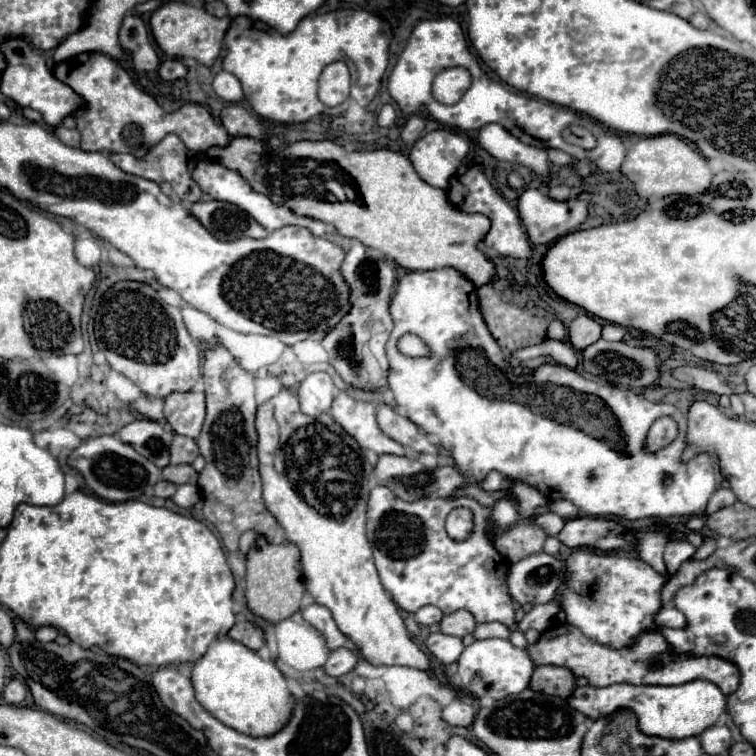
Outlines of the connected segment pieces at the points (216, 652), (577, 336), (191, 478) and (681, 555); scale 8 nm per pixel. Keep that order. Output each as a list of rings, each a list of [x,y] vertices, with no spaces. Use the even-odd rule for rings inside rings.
[[[225,637],[209,645],[207,653],[193,665],[191,675],[197,701],[219,721],[251,737],[271,737],[287,725],[295,699],[289,693],[283,673],[273,661],[265,661],[245,645]]]
[[[581,315],[569,325],[569,341],[577,351],[583,351],[587,345],[595,343],[599,337],[601,337],[601,323],[597,323],[589,315]]]
[[[169,465],[163,469],[163,479],[171,481],[173,485],[183,485],[183,483],[197,483],[197,471],[193,471],[191,465]]]
[[[669,541],[665,547],[665,565],[669,575],[674,575],[681,564],[694,555],[694,548],[687,541]]]

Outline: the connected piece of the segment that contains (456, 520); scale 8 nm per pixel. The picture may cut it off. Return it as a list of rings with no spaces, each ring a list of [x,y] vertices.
[[[465,507],[453,509],[453,511],[447,515],[445,529],[447,529],[447,535],[449,535],[453,541],[465,541],[467,537],[471,537],[473,513],[471,513],[469,509],[465,509]]]

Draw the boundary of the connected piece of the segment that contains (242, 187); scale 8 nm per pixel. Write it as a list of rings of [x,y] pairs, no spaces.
[[[201,161],[193,173],[193,179],[201,185],[201,189],[211,195],[213,199],[217,201],[227,201],[227,203],[233,203],[233,205],[239,205],[239,209],[243,209],[245,213],[251,213],[251,217],[255,217],[255,221],[259,221],[259,225],[263,225],[269,233],[275,231],[275,229],[281,229],[281,227],[287,227],[287,225],[299,225],[299,227],[305,227],[309,229],[311,233],[315,233],[317,237],[323,237],[325,235],[325,223],[321,221],[315,221],[315,219],[309,219],[309,217],[297,217],[293,215],[287,207],[277,207],[269,201],[267,195],[261,195],[261,193],[255,193],[249,183],[237,173],[237,171],[229,171],[225,167],[221,167],[217,161]]]

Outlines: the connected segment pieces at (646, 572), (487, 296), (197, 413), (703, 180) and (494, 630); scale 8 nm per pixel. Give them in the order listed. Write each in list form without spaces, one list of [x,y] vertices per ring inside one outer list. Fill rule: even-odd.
[[[577,549],[567,559],[567,573],[563,585],[559,587],[557,601],[535,605],[519,621],[517,627],[521,633],[525,633],[527,629],[545,631],[559,607],[563,607],[567,613],[567,623],[579,627],[591,641],[621,649],[625,645],[631,645],[635,635],[657,629],[653,617],[661,609],[659,593],[665,581],[667,579],[663,575],[653,571],[639,557],[619,553],[601,555],[589,549]]]
[[[493,285],[479,287],[477,295],[485,323],[503,349],[517,351],[547,339],[549,321],[545,317],[531,315],[527,309],[503,301],[495,295]]]
[[[199,353],[199,379],[195,387],[187,392],[171,393],[165,399],[165,419],[175,433],[197,439],[206,415],[206,396],[202,378],[203,364]]]
[[[657,135],[639,139],[629,151],[621,165],[625,177],[635,185],[641,197],[667,197],[667,195],[699,195],[711,185],[713,173],[707,159],[685,139],[677,135]]]
[[[481,623],[475,627],[473,631],[475,639],[491,639],[491,637],[499,637],[499,639],[507,639],[509,631],[503,623]]]

